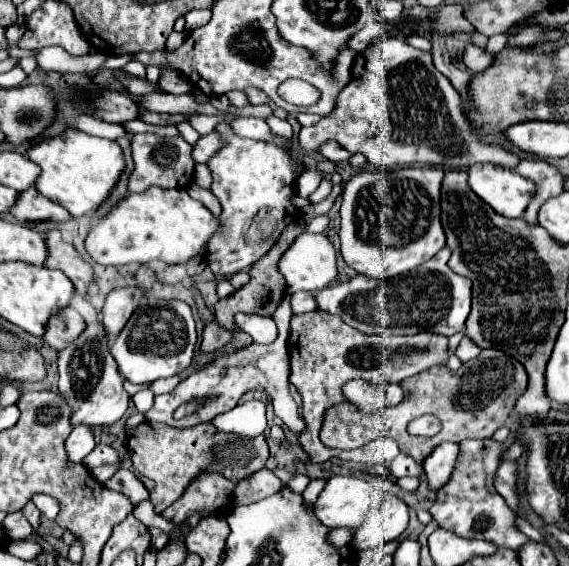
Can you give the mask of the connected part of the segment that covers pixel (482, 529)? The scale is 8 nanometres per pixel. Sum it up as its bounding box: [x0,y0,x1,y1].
[430,433,528,549]

